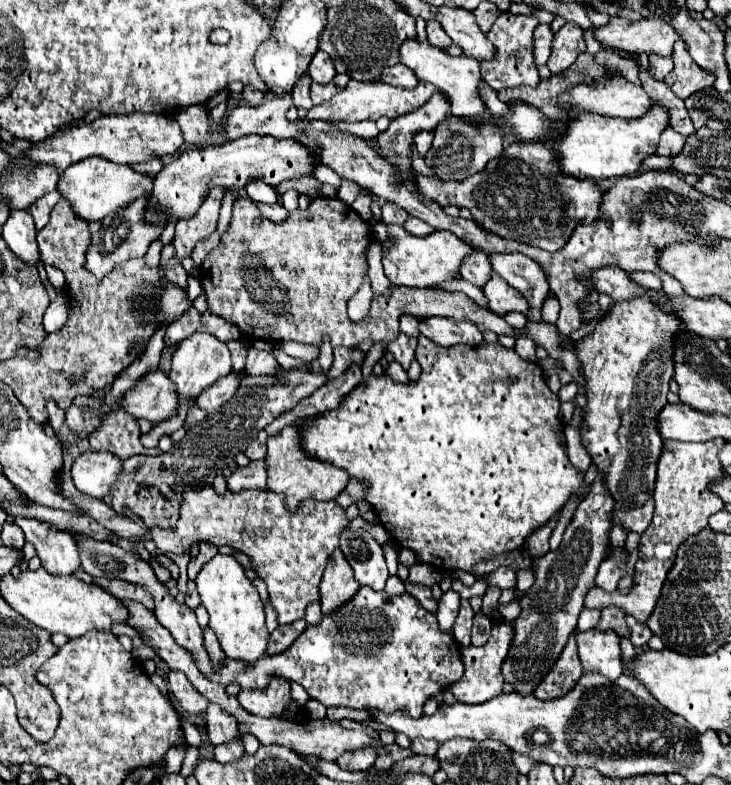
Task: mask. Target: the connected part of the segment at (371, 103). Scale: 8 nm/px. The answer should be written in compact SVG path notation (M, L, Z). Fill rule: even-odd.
M351 79L342 93L335 95L329 102L312 107L307 113L309 122L314 120L341 120L343 122L358 123L362 120L378 120L380 116L388 116L390 120L420 108L432 94L436 86L428 82L420 82L414 90L404 90L396 86L388 86L384 82L358 82Z

